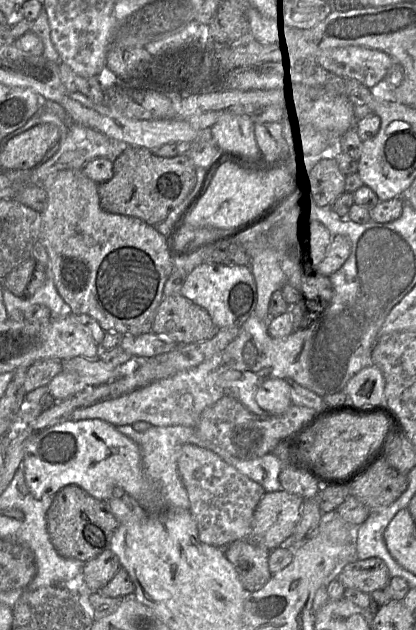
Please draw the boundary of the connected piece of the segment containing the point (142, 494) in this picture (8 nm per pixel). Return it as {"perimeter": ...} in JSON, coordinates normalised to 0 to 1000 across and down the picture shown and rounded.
{"perimeter":[[[240,665],[159,668],[77,692],[53,741],[65,771],[77,787],[91,794],[127,789],[161,770],[180,770],[248,797],[308,784],[365,817],[385,816],[404,806],[387,776],[344,748],[339,716],[329,703],[288,687],[274,675]]]}

